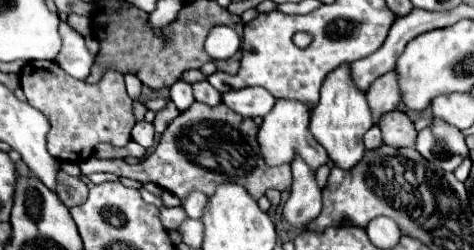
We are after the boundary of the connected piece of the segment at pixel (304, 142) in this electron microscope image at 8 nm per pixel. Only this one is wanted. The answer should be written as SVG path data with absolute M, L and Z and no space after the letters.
M278 100L276 106L268 116L264 116L264 122L258 130L258 144L264 156L264 162L268 166L282 166L282 164L292 164L294 156L300 156L312 172L316 172L320 166L328 164L328 154L320 144L312 140L312 134L308 132L308 120L310 120L310 110L296 102L296 100Z

